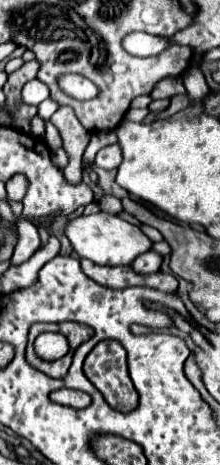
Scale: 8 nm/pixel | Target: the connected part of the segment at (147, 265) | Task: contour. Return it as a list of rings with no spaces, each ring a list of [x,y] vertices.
[[[149,250],[149,252],[141,254],[139,258],[135,258],[133,264],[131,264],[131,268],[135,272],[139,272],[139,274],[151,274],[151,272],[157,272],[159,270],[161,260],[163,260],[161,254],[157,254],[155,250]]]

